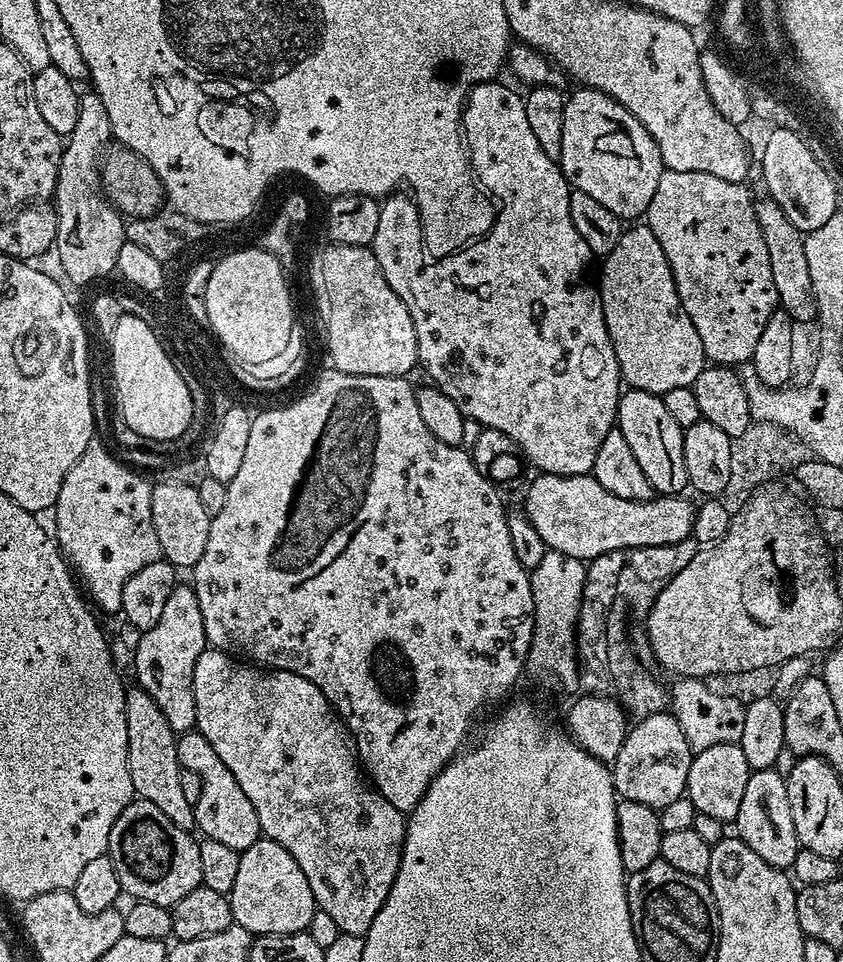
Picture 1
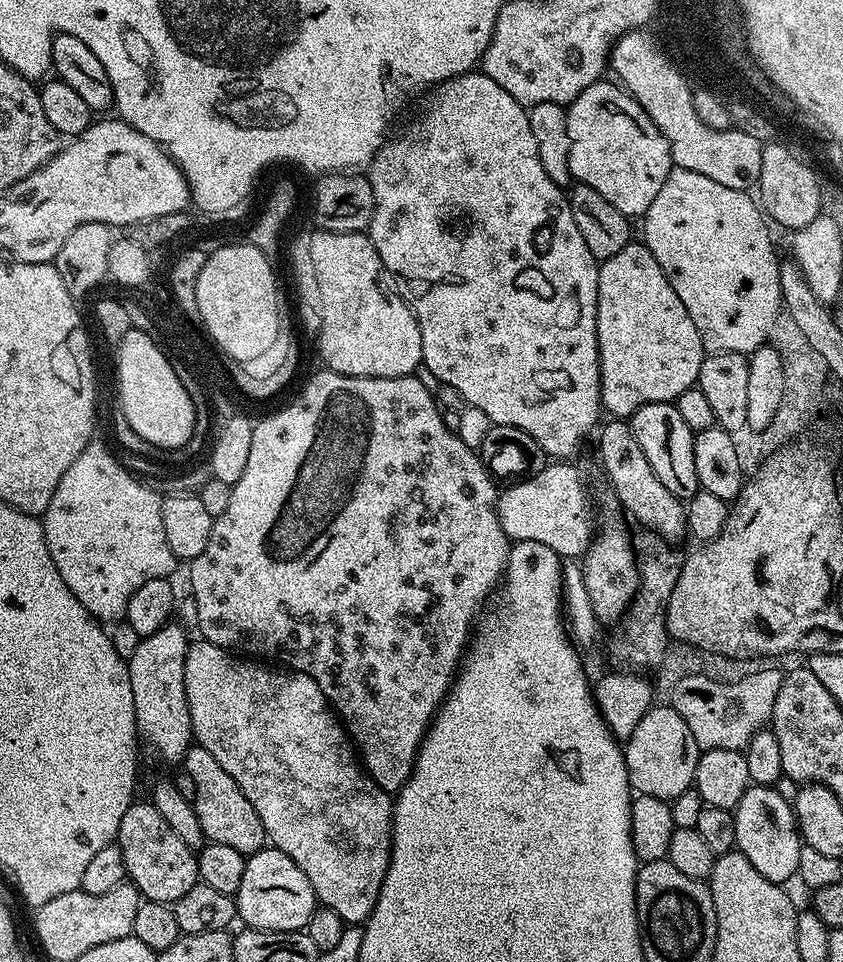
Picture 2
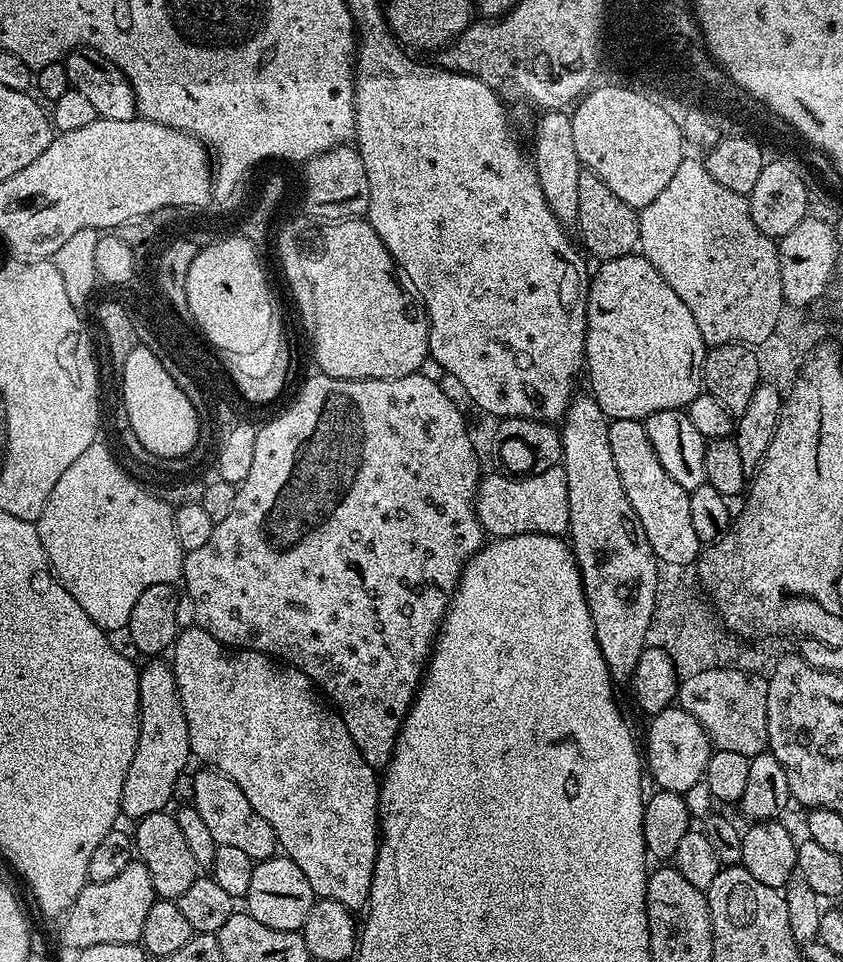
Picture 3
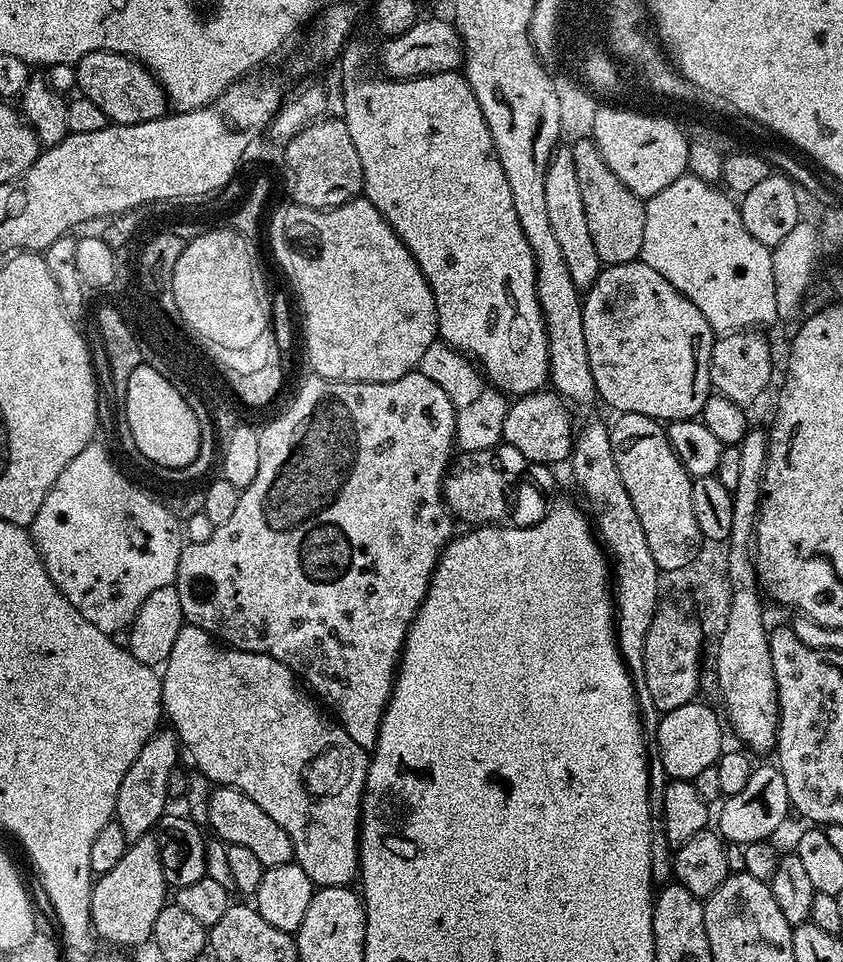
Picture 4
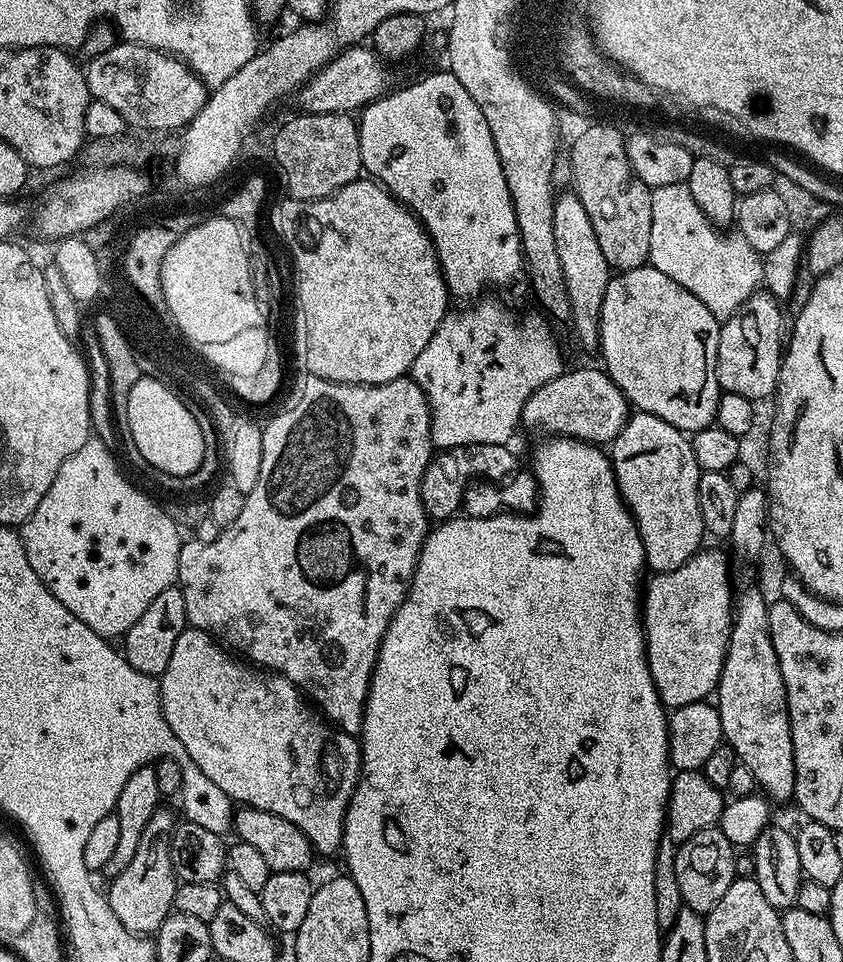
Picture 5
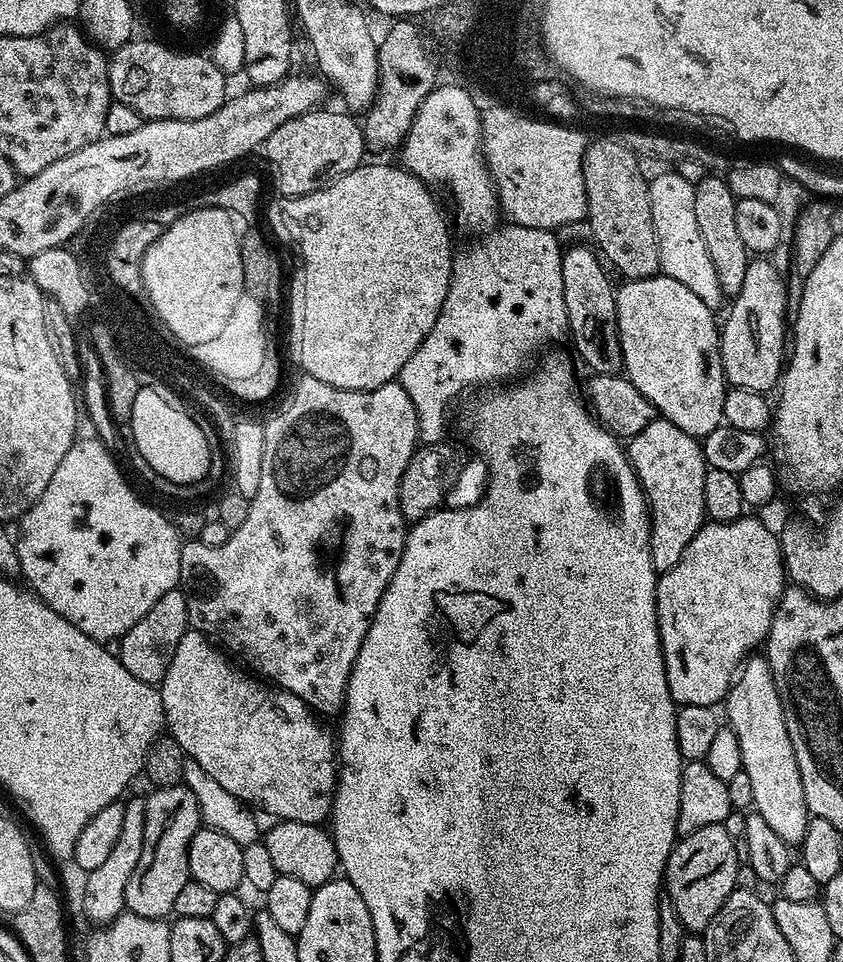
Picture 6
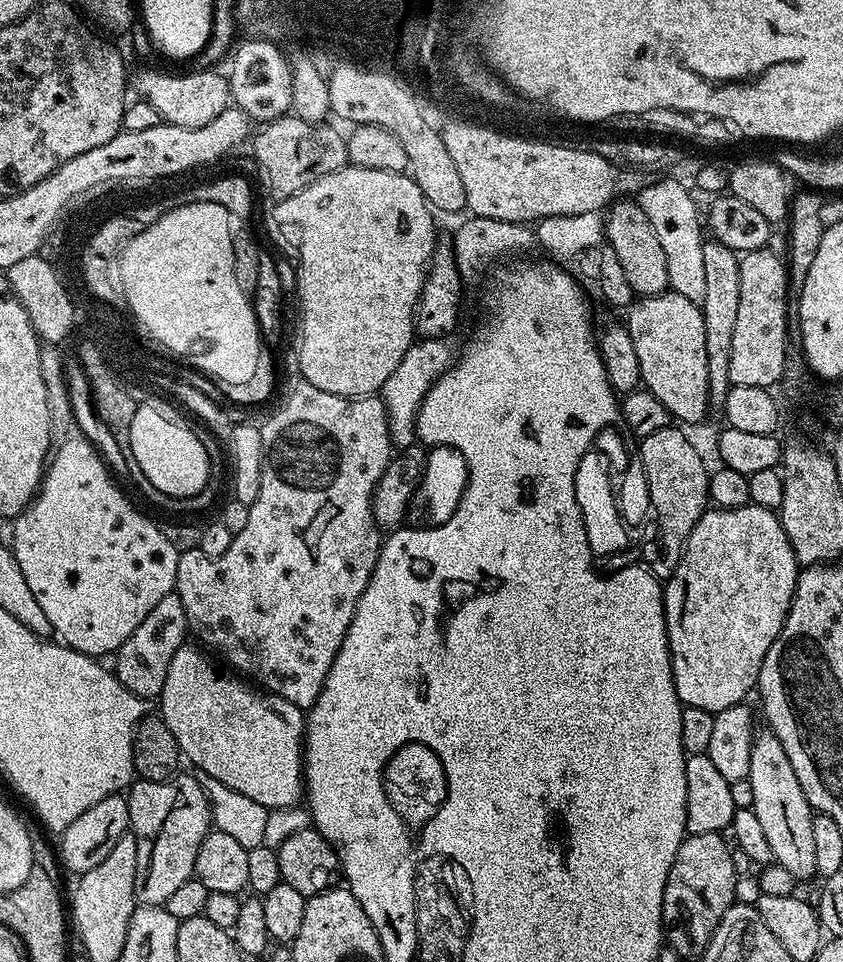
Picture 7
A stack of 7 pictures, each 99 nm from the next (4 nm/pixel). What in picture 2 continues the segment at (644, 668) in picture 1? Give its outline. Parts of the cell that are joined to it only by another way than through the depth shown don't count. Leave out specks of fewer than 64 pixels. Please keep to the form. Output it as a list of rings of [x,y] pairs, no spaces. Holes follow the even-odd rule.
[[[664,544],[662,548],[650,551],[639,561],[640,582],[637,592],[625,616],[619,623],[620,630],[610,642],[610,658],[618,668],[648,670],[656,668],[663,662],[670,647],[668,634],[668,608],[670,596],[677,585],[678,576],[684,565],[685,553],[673,545]]]

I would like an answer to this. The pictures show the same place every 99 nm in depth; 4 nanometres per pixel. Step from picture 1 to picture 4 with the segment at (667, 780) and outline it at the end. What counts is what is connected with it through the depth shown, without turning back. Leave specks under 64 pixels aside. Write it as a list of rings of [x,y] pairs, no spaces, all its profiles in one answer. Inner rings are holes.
[[[693,702],[691,704],[683,704],[682,706],[678,706],[674,710],[670,710],[669,712],[663,713],[660,717],[660,725],[658,726],[657,730],[657,738],[656,738],[656,744],[658,746],[658,754],[660,755],[660,758],[662,760],[662,765],[665,766],[665,774],[673,779],[673,780],[691,780],[695,781],[696,776],[698,774],[702,774],[702,770],[706,770],[707,768],[713,767],[715,765],[716,761],[720,759],[721,752],[725,751],[726,744],[724,744],[724,732],[722,729],[720,729],[720,720],[721,717],[718,715],[716,717],[716,712],[712,708],[707,708],[706,705],[700,704],[701,702]]]

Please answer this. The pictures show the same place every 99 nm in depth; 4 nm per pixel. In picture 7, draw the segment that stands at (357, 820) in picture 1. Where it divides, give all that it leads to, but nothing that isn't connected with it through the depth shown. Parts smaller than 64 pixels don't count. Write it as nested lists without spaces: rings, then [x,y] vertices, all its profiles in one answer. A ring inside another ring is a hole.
[[[186,642],[180,647],[170,662],[166,686],[162,686],[158,697],[159,715],[166,726],[170,726],[170,734],[174,734],[187,763],[189,760],[190,763],[197,764],[204,776],[226,782],[226,786],[238,790],[238,794],[246,794],[246,798],[254,798],[254,802],[263,808],[292,808],[299,800],[301,803],[306,796],[305,709],[294,706],[294,702],[286,702],[286,698],[275,696],[273,692],[256,686],[247,688],[239,675],[227,676],[226,673],[219,672],[211,660],[213,657],[207,651],[204,653],[199,650],[204,651],[192,642]]]

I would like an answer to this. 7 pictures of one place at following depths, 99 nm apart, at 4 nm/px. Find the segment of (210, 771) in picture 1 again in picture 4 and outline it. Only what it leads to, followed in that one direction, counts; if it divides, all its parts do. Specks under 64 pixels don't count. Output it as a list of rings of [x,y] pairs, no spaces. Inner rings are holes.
[[[216,786],[209,791],[206,807],[208,824],[216,831],[213,832],[215,839],[223,840],[227,845],[246,846],[265,869],[293,863],[294,846],[290,834],[286,834],[286,830],[282,830],[282,826],[278,826],[278,822],[274,822],[258,802],[254,802],[254,798],[246,798],[246,794],[231,786]]]

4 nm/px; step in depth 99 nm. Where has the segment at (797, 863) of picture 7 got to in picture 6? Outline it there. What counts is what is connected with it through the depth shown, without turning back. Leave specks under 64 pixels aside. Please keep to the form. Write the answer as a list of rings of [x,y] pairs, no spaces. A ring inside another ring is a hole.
[[[753,654],[744,661],[728,690],[727,704],[726,724],[738,738],[738,750],[742,750],[742,771],[750,774],[754,811],[762,814],[767,824],[788,845],[799,846],[806,838],[810,813],[806,806],[806,794],[802,790],[802,774],[790,742],[790,730],[786,730],[782,698],[778,698],[774,674],[763,655]]]

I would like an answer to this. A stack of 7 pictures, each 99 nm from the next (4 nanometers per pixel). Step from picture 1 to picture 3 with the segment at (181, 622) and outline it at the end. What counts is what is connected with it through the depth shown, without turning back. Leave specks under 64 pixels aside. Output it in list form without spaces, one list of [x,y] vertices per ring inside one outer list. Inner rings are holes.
[[[152,658],[147,661],[145,668],[139,669],[140,682],[140,733],[134,750],[134,758],[130,758],[130,770],[126,770],[126,782],[122,782],[122,798],[120,811],[132,822],[146,818],[155,812],[163,812],[173,803],[174,782],[178,774],[182,774],[189,767],[188,760],[192,756],[190,734],[186,726],[186,714],[182,710],[182,702],[178,698],[178,686],[172,673],[171,663],[163,659]]]

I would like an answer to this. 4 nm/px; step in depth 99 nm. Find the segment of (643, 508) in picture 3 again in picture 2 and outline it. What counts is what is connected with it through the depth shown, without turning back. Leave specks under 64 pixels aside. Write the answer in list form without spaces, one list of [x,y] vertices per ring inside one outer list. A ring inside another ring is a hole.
[[[612,418],[607,422],[608,425],[605,423],[599,429],[600,464],[612,483],[613,494],[642,527],[657,532],[661,541],[678,542],[676,540],[685,539],[688,530],[685,505],[674,494],[670,494],[662,482],[658,482],[658,474],[650,470],[650,462],[646,462],[646,454],[642,454],[642,446],[638,446],[638,438],[634,438],[631,427],[620,418]]]

